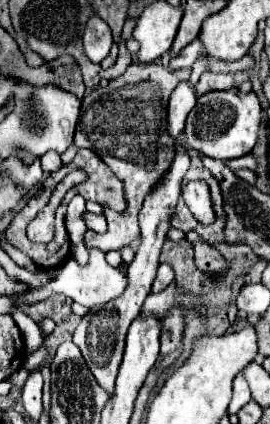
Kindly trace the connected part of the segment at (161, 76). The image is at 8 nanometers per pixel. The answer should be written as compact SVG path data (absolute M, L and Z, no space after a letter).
M130 65L128 71L108 83L108 87L98 87L88 93L82 103L80 121L74 135L74 145L78 149L92 149L124 183L126 211L118 213L104 207L104 217L108 221L108 233L98 235L92 230L84 234L86 249L100 249L102 253L118 251L140 237L138 213L144 197L152 187L164 177L164 171L172 165L174 141L166 131L166 107L168 97L180 81L190 77L190 69L168 71L164 65Z

